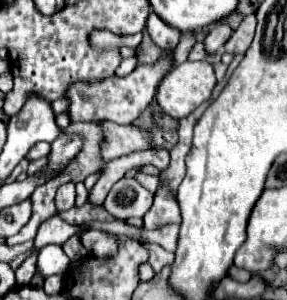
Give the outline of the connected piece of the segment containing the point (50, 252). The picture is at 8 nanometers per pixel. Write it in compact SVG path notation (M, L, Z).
M48 244L40 250L36 266L38 266L40 274L46 278L52 274L64 274L68 264L70 264L70 258L64 254L62 244Z

